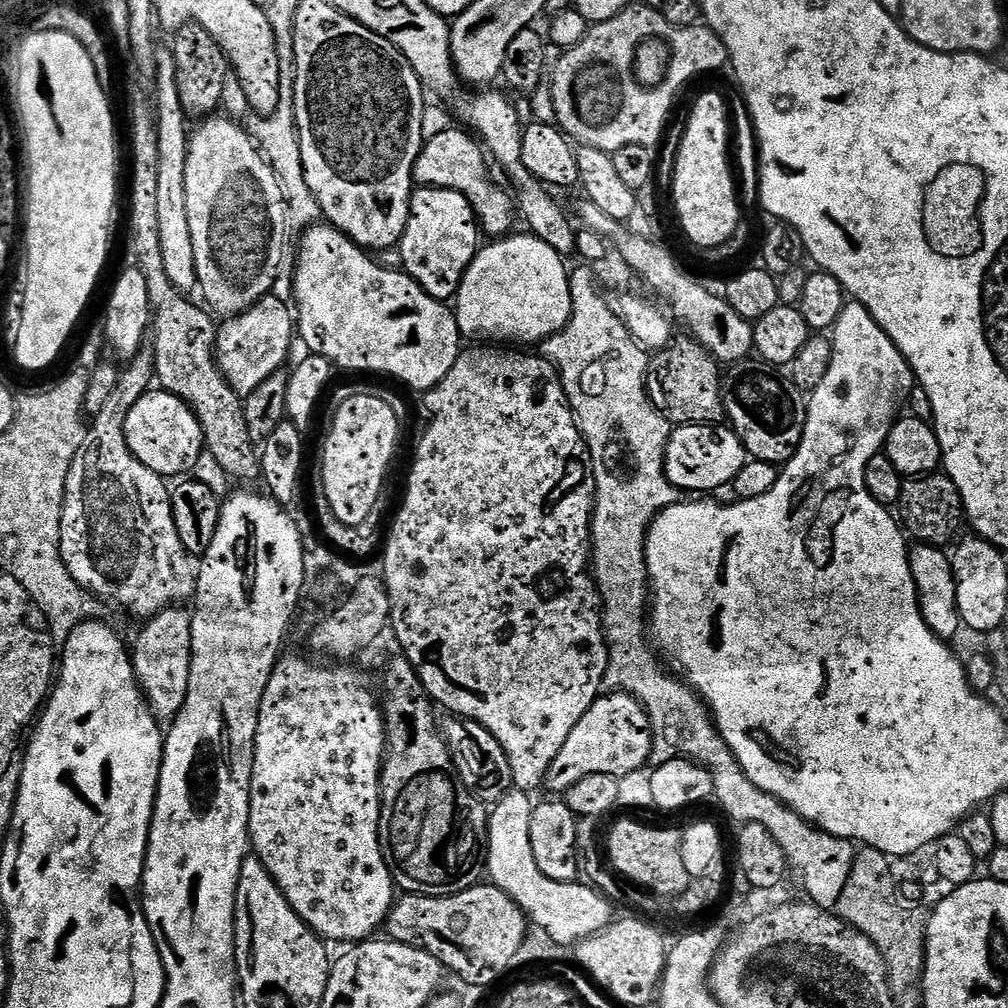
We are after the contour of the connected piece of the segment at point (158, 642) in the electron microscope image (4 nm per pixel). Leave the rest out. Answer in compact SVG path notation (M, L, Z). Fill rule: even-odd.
M180 606L165 608L147 621L136 645L131 645L132 669L148 699L150 710L161 722L171 722L182 710L190 686L192 665L192 612Z

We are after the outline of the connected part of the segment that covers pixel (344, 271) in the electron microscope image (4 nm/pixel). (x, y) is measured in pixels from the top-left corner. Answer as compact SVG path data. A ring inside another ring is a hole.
M317 222L305 228L299 240L300 248L298 247L296 252L296 277L292 282L294 320L298 325L299 339L300 336L304 339L304 344L308 347L307 351L311 355L326 357L337 369L349 368L352 372L381 372L384 376L393 376L394 379L401 380L402 383L409 384L412 388L417 388L417 393L420 394L436 387L442 382L442 378L446 378L446 374L450 374L454 362L459 358L462 351L462 345L460 345L462 337L456 321L456 313L445 301L436 300L430 294L426 294L426 290L422 290L422 286L418 286L418 282L414 282L414 278L407 272L403 270L395 272L392 268L383 268L382 265L375 264L371 260L373 257L365 249L359 248L354 241L346 238L346 234L342 234L327 222Z

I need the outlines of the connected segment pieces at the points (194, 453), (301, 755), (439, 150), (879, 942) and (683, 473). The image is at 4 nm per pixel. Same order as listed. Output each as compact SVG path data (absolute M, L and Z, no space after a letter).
M149 390L134 402L130 414L126 414L124 433L134 458L165 478L191 473L205 450L202 426L187 402L163 390Z
M292 652L281 655L277 660L274 670L270 674L270 678L266 682L266 690L262 694L262 702L260 703L260 713L258 714L258 730L256 731L256 745L254 746L254 766L252 767L252 781L250 782L250 818L248 819L248 839L250 848L254 855L262 862L262 866L266 866L266 870L274 878L274 882L282 890L282 894L286 898L286 902L290 902L290 906L298 914L298 918L302 918L302 922L306 922L308 927L325 942L337 940L338 943L352 946L357 942L373 939L377 935L376 932L385 927L388 915L392 909L392 905L398 899L398 889L392 882L392 875L386 866L386 858L382 854L382 846L380 845L380 767L384 764L384 713L382 711L381 701L372 693L372 688L368 685L368 680L360 672L351 672L348 666L325 666L323 663L317 662L315 659L307 660L304 656Z
M441 127L435 138L425 140L414 162L413 181L422 188L445 188L462 194L474 210L481 233L488 238L503 238L515 229L512 227L515 226L516 220L518 224L517 205L513 197L512 200L508 197L507 187L499 188L492 181L486 166L488 160L485 149L478 143L477 137L469 134L463 127L460 128Z
M861 847L854 858L850 878L846 878L846 887L842 889L842 898L838 898L834 911L851 928L857 928L862 934L866 934L866 938L870 938L870 942L874 942L874 946L878 946L878 950L886 962L888 984L892 988L892 994L900 998L903 997L903 992L910 991L915 984L917 987L924 975L924 943L928 933L929 913L923 912L923 907L908 904L900 897L898 880L892 877L892 864L893 861L886 853L880 852L876 848Z
M682 424L673 427L664 451L664 475L668 483L684 494L712 494L715 488L727 489L750 457L735 432L728 426Z

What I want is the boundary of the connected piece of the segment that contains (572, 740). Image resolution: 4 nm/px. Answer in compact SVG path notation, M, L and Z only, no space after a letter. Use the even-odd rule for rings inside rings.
M625 692L601 694L590 710L582 714L582 722L570 730L570 738L566 738L562 750L558 750L558 758L554 758L543 787L552 791L549 793L563 794L574 786L574 782L590 778L590 774L610 774L617 778L632 776L648 764L651 753L652 727L642 705Z

